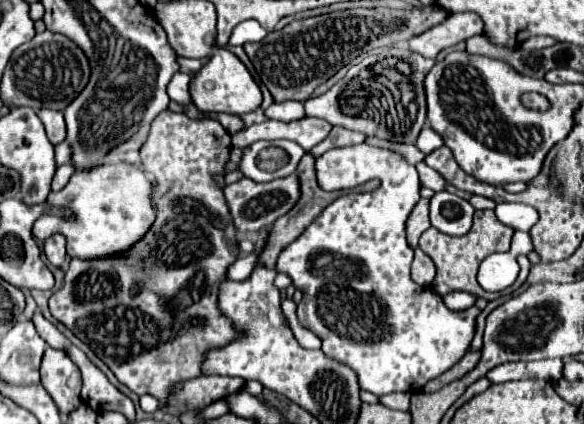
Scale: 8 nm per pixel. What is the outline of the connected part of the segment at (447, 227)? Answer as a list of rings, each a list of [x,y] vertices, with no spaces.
[[[436,192],[430,200],[430,222],[444,234],[464,236],[472,228],[474,208],[450,192]]]

